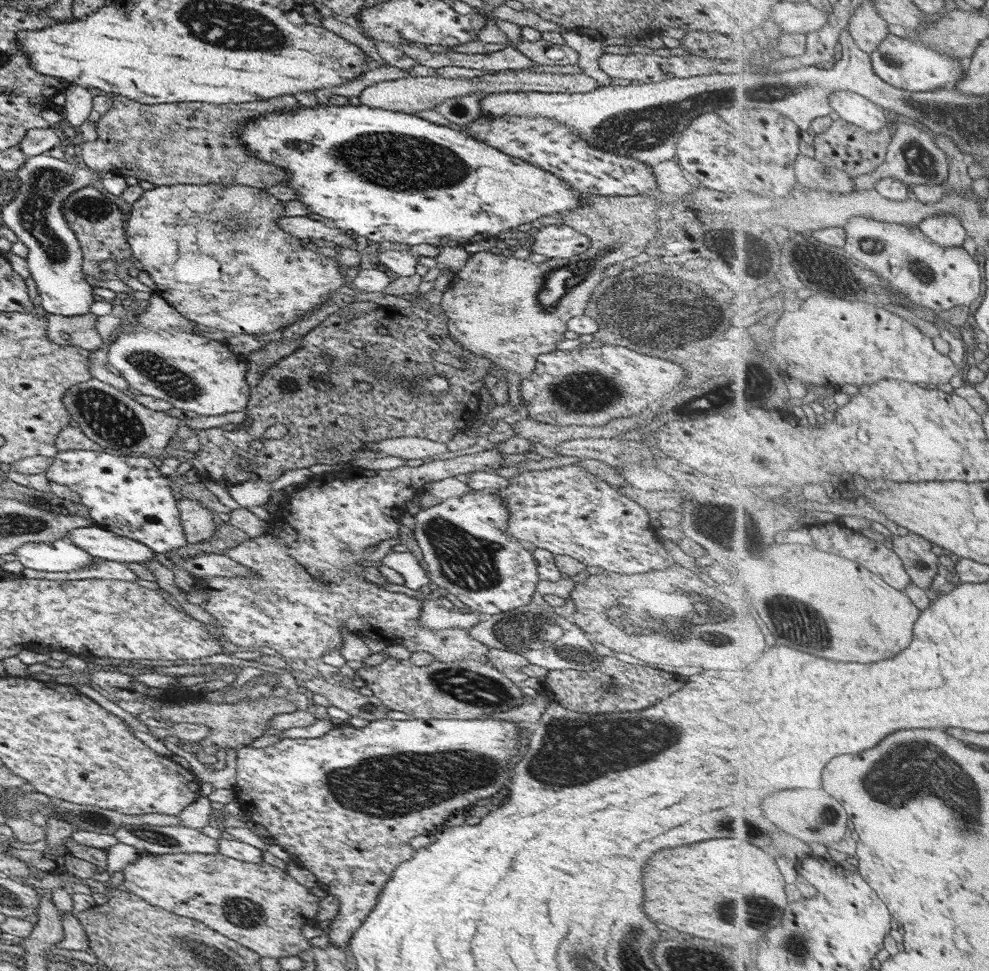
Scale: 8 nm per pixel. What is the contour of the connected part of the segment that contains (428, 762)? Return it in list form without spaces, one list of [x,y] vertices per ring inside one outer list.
[[[412,719],[403,720],[379,720],[372,721],[355,730],[347,725],[333,727],[319,738],[279,739],[277,744],[271,744],[267,748],[241,747],[229,757],[234,766],[235,790],[238,793],[236,800],[243,806],[244,813],[252,822],[260,824],[269,832],[275,844],[280,846],[295,860],[298,866],[306,868],[315,876],[319,885],[333,895],[339,902],[339,909],[328,926],[328,938],[330,944],[341,949],[347,949],[348,941],[367,913],[375,906],[383,885],[389,880],[392,870],[399,864],[409,860],[413,851],[409,847],[409,839],[419,835],[435,835],[437,831],[445,828],[446,817],[457,812],[464,812],[480,798],[489,798],[495,795],[501,787],[505,786],[510,779],[510,767],[512,759],[519,752],[519,729],[525,728],[523,723],[507,722],[507,720],[480,719]]]

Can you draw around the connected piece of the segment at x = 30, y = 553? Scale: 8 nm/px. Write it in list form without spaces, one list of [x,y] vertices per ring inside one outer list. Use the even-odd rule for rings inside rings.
[[[57,539],[47,543],[26,542],[16,548],[14,554],[19,564],[25,568],[31,568],[31,570],[41,570],[41,572],[73,572],[94,563],[94,557],[65,539]]]

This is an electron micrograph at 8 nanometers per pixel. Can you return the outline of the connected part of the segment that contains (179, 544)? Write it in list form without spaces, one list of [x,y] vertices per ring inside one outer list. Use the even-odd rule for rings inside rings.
[[[65,450],[52,457],[43,474],[48,481],[62,484],[77,494],[96,526],[141,542],[154,553],[163,554],[183,548],[187,542],[178,520],[177,500],[169,490],[169,478],[162,475],[157,467],[158,463],[147,456]]]

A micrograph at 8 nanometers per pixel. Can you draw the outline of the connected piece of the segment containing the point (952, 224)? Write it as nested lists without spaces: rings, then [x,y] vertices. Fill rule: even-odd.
[[[933,215],[916,224],[927,238],[945,248],[959,248],[968,234],[962,220],[955,215]]]

